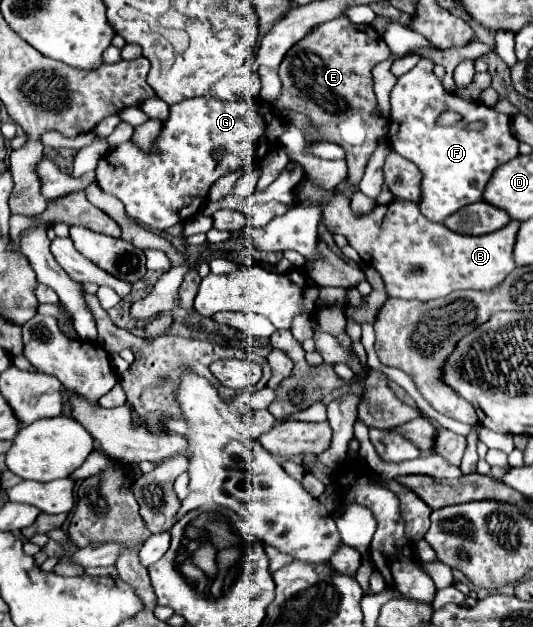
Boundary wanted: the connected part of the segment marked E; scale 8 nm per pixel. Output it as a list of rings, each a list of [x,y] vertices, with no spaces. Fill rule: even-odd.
[[[340,16],[320,24],[320,28],[314,28],[312,34],[294,44],[278,68],[282,94],[272,106],[282,118],[288,118],[292,112],[304,114],[320,140],[334,142],[346,150],[348,186],[356,186],[362,180],[364,164],[368,164],[368,156],[376,150],[378,136],[386,134],[388,122],[372,116],[376,106],[372,68],[388,56],[386,42],[372,26],[358,26]]]

